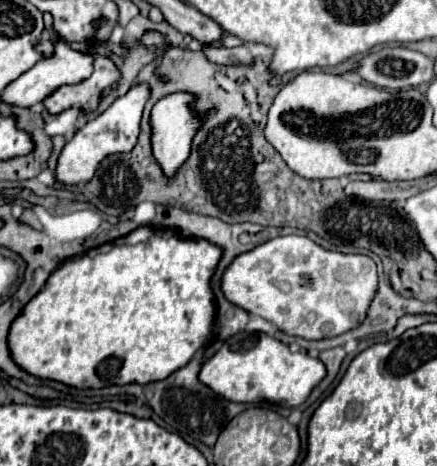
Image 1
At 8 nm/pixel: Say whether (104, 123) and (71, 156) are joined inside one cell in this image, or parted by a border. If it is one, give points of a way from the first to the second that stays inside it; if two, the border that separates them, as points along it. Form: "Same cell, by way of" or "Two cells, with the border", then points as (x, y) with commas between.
Same cell, by way of (90, 134), (84, 142)

